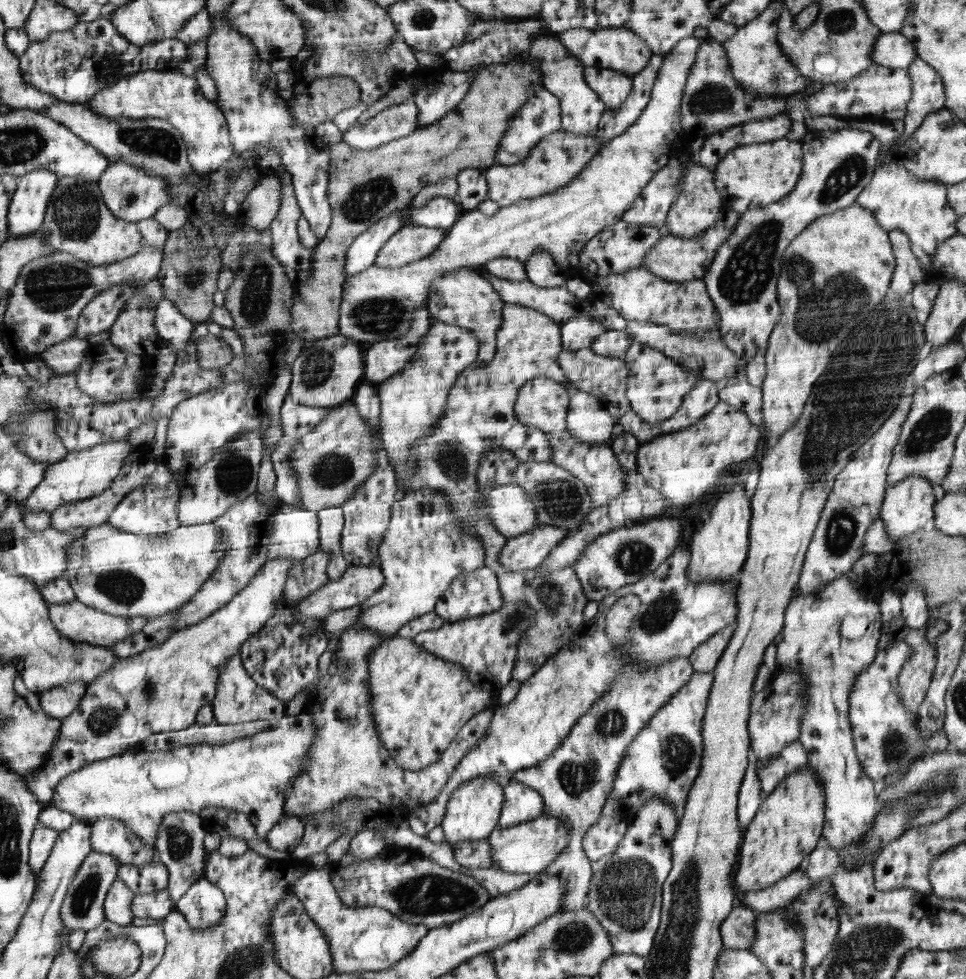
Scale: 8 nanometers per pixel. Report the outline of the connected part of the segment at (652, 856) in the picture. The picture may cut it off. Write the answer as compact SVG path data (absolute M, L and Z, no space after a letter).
M650 797L628 820L625 838L617 852L592 862L587 893L590 897L589 909L609 932L615 954L637 954L646 958L653 950L653 942L661 924L661 910L664 908L664 884L672 869L671 849L677 829L677 815L674 805L663 803L660 797Z

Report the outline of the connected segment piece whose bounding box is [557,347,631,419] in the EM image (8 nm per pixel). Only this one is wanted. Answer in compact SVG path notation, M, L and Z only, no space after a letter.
M588 347L577 351L563 350L557 361L566 378L578 390L595 396L612 416L619 419L631 409L626 396L629 366L624 359L600 356Z

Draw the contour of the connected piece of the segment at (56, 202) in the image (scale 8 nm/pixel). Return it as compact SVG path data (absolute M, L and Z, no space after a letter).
M60 177L47 203L42 224L47 241L56 251L73 254L79 260L90 262L94 266L124 261L145 247L162 249L170 234L154 217L137 222L118 218L106 206L98 181Z

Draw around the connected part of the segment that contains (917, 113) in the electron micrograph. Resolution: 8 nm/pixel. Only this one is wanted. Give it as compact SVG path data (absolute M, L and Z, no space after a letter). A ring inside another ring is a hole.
M916 56L907 71L912 81L912 99L903 118L903 133L891 142L892 145L901 144L903 140L912 136L927 114L945 108L943 80L932 66Z

